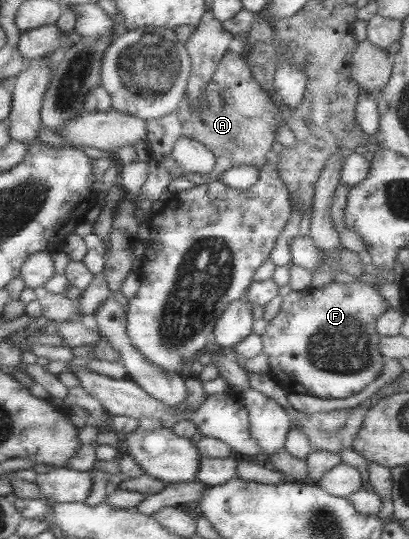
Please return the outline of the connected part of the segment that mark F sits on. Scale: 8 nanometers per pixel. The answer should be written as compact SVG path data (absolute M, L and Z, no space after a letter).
M371 279L367 283L364 280L347 283L331 281L319 289L289 291L282 297L279 311L267 321L263 334L259 336L261 352L268 363L267 372L277 382L281 394L298 390L302 395L315 398L342 399L357 394L377 378L384 359L377 348L380 336L375 330L375 319L388 308L385 298L371 286Z

